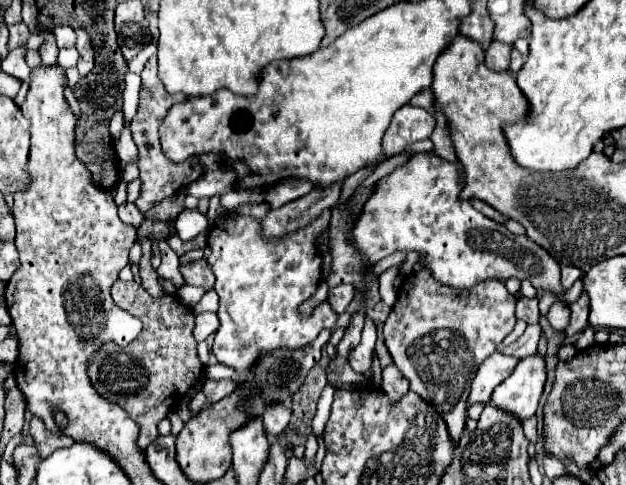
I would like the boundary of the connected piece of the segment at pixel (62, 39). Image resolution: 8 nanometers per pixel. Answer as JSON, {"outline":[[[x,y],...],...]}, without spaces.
{"outline":[[[56,26],[52,32],[56,36],[58,48],[72,48],[76,44],[76,34],[70,26]]]}

